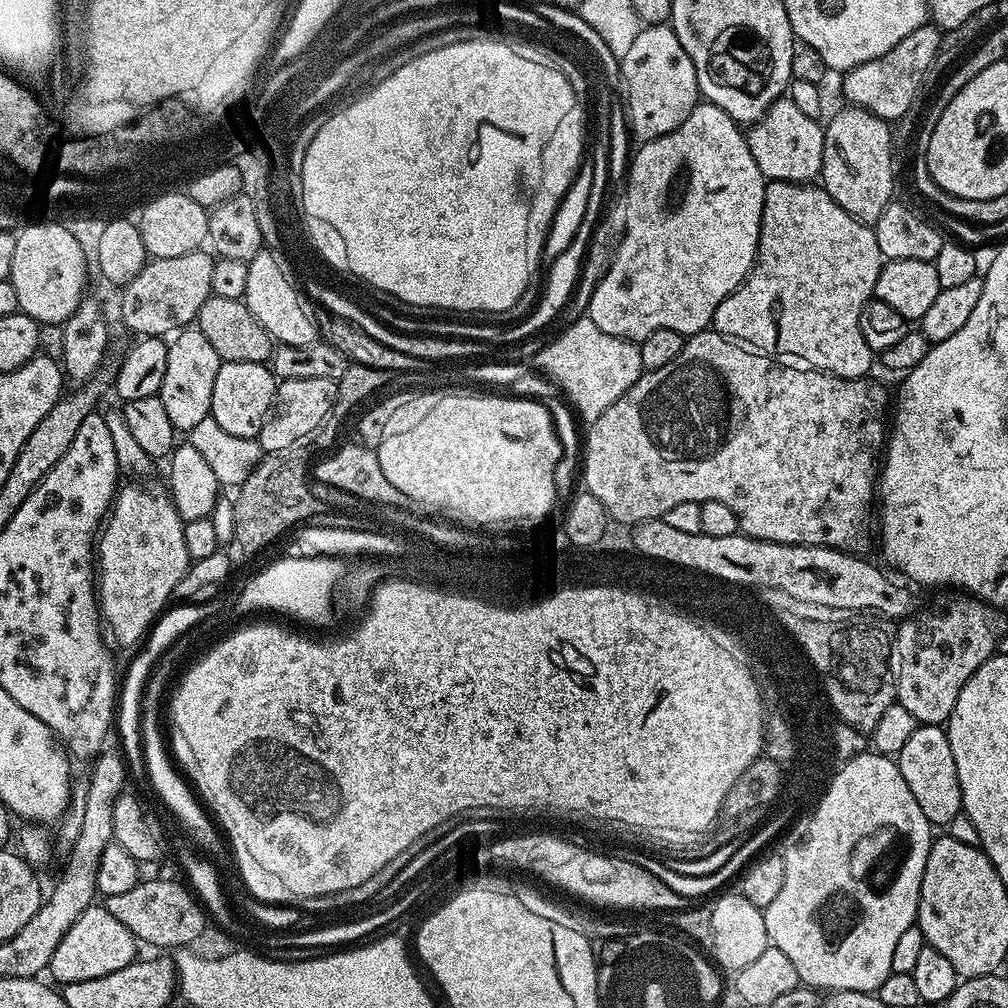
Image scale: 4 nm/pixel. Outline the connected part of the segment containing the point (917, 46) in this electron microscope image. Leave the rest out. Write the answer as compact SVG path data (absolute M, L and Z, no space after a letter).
M925 22L918 30L906 34L906 38L902 38L902 42L898 42L898 46L894 46L894 50L882 54L882 58L874 58L870 62L862 62L857 68L850 69L843 77L844 96L848 99L845 101L849 105L873 112L875 116L881 116L889 122L895 122L900 116L913 111L914 105L912 103L916 100L916 91L919 90L920 83L924 80L924 75L930 72L933 67L933 60L939 52L941 35L941 29Z

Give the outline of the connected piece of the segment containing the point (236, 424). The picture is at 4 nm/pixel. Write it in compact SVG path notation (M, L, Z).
M223 362L218 370L218 378L214 378L214 398L210 415L229 434L255 440L273 411L277 391L278 381L267 363Z

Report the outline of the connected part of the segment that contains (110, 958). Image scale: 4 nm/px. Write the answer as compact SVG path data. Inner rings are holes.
M107 906L87 908L82 918L78 918L78 922L66 930L66 938L58 942L58 950L54 950L50 965L51 979L60 980L59 983L65 985L114 974L114 970L122 970L122 966L137 959L136 948L138 949L136 937L130 934L130 930L126 930L126 926L122 926L122 922L118 922L118 918L114 918L114 914L110 914Z

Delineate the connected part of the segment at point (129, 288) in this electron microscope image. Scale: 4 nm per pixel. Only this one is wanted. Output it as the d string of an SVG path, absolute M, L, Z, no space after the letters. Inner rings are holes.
M199 248L190 254L179 255L178 258L151 259L144 265L138 275L123 287L120 302L120 314L123 322L135 335L165 337L189 327L200 313L203 302L212 295L211 275L214 272L215 257L205 249Z

